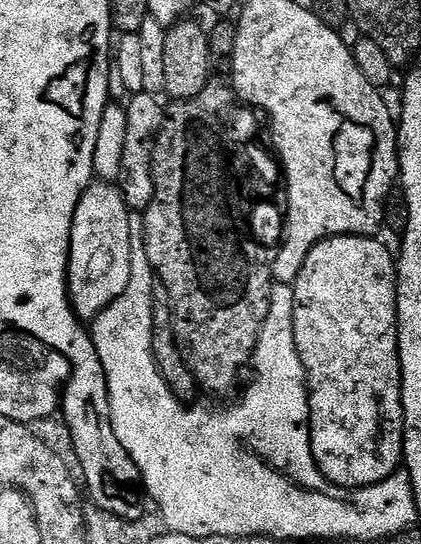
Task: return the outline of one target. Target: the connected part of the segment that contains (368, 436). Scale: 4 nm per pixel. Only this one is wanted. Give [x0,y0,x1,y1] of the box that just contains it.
[293,236,405,490]

